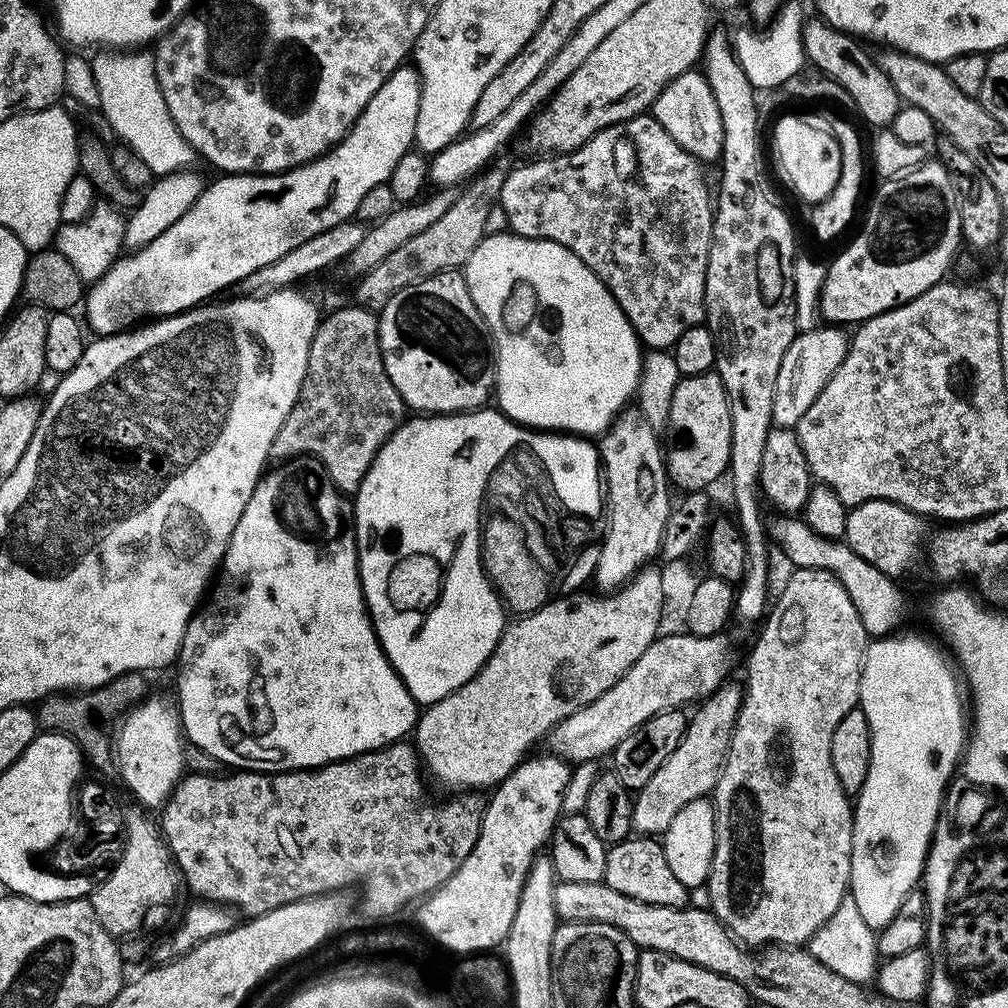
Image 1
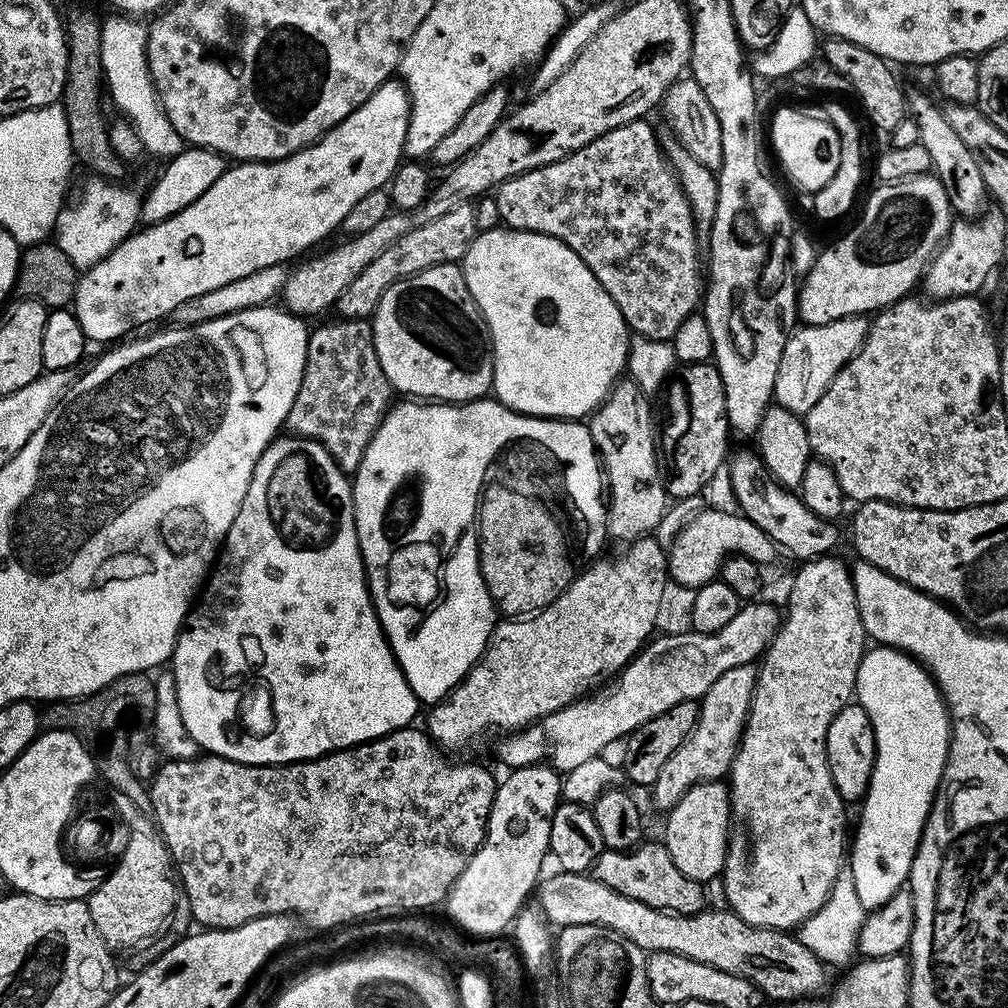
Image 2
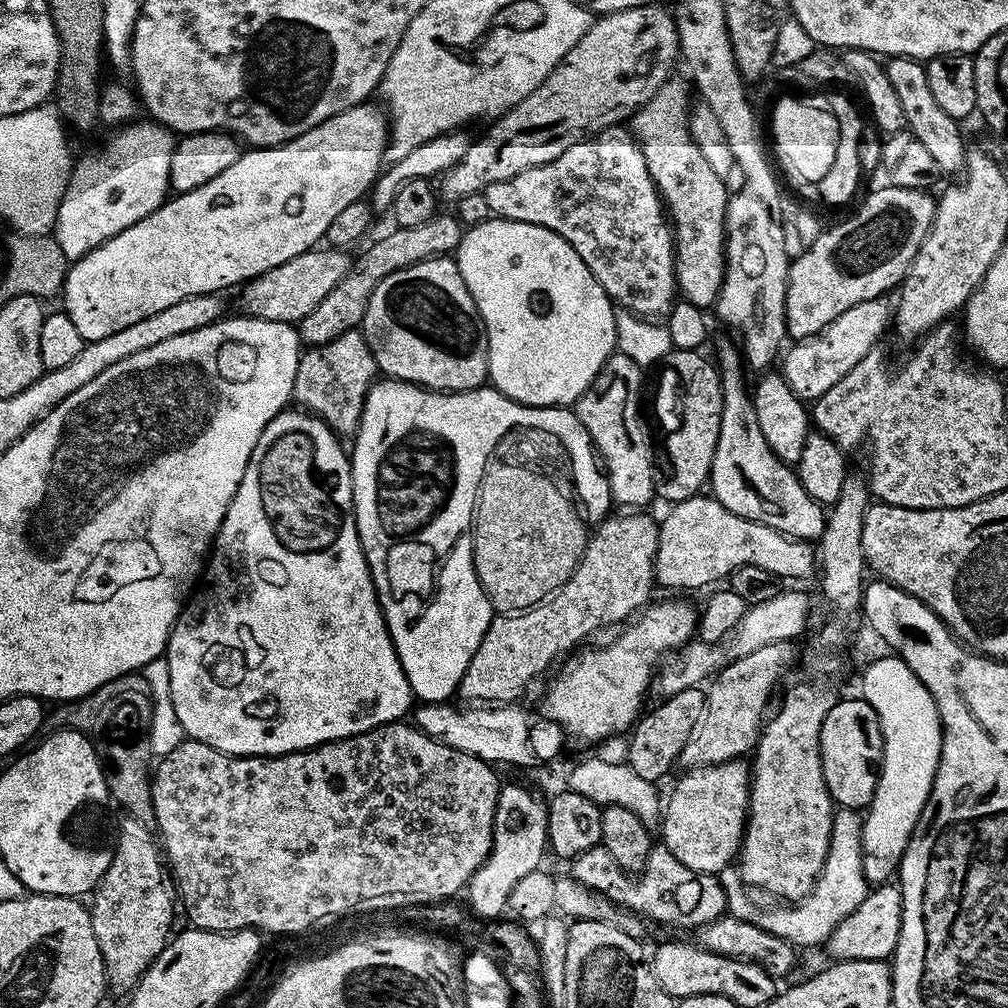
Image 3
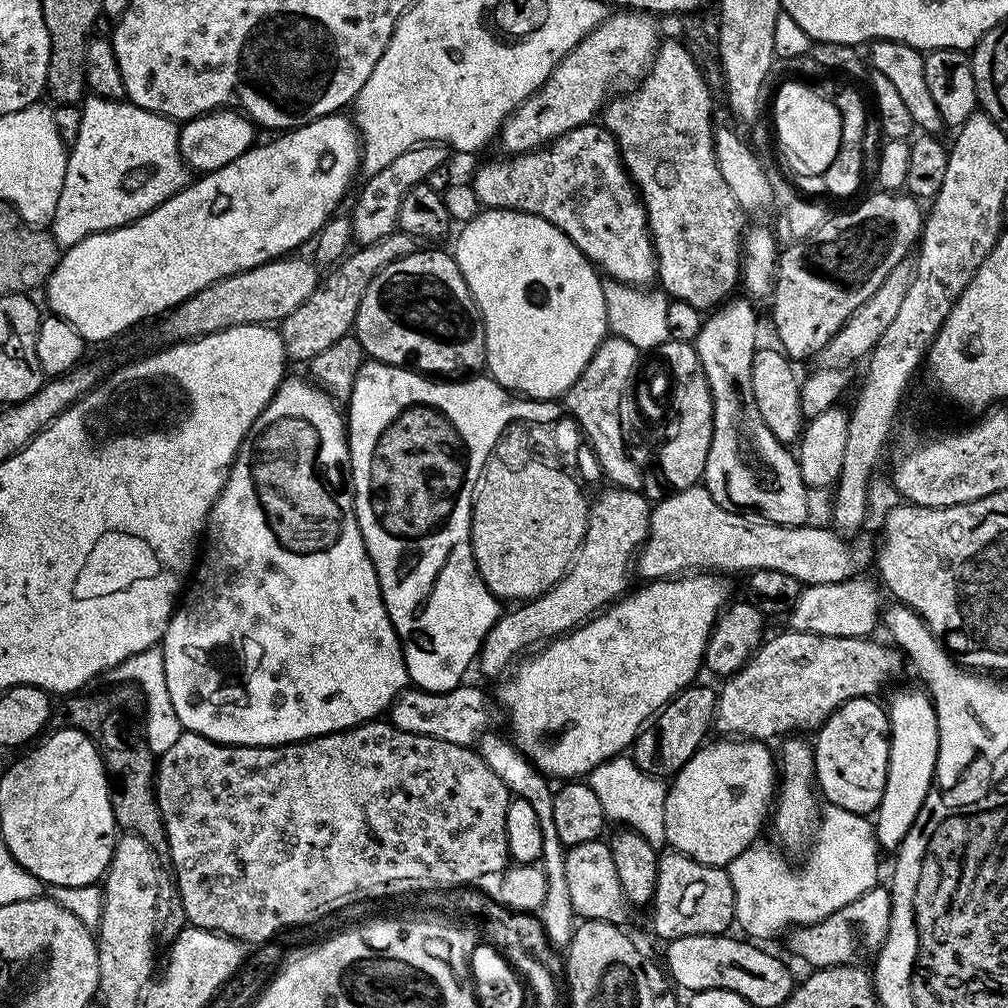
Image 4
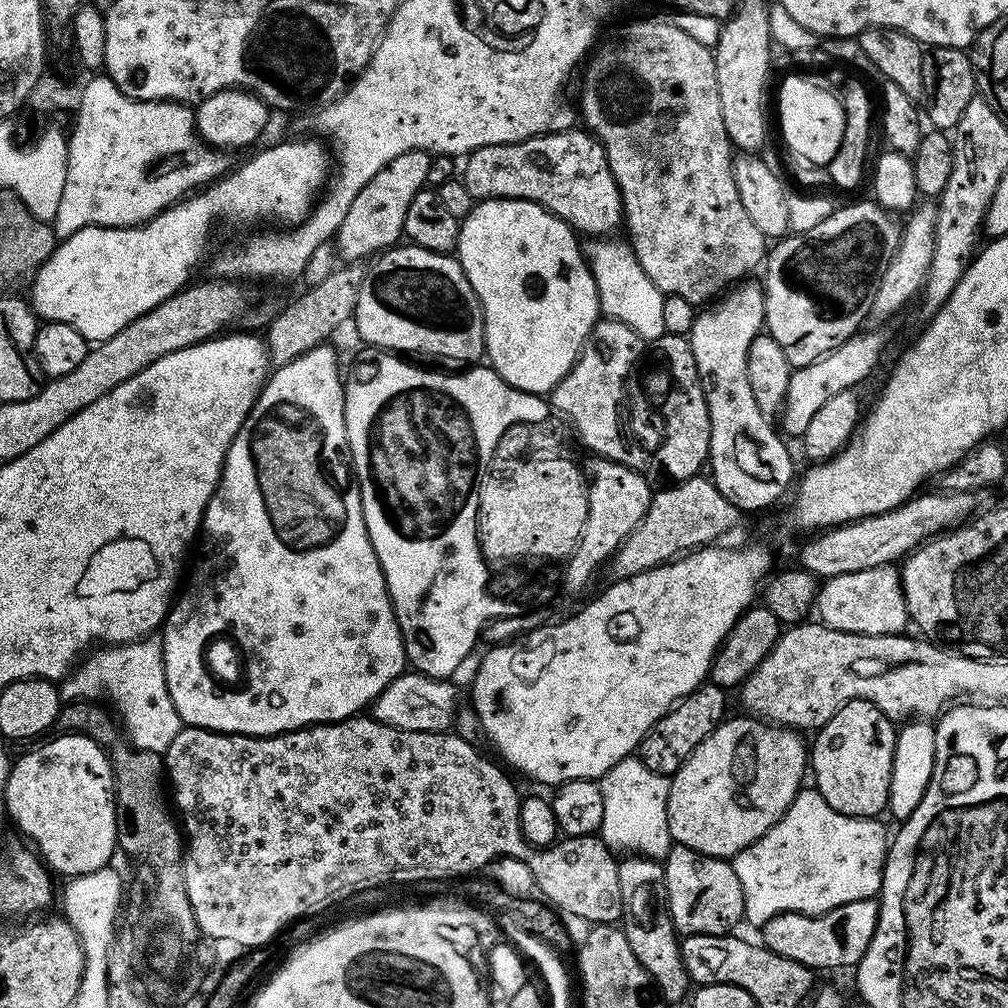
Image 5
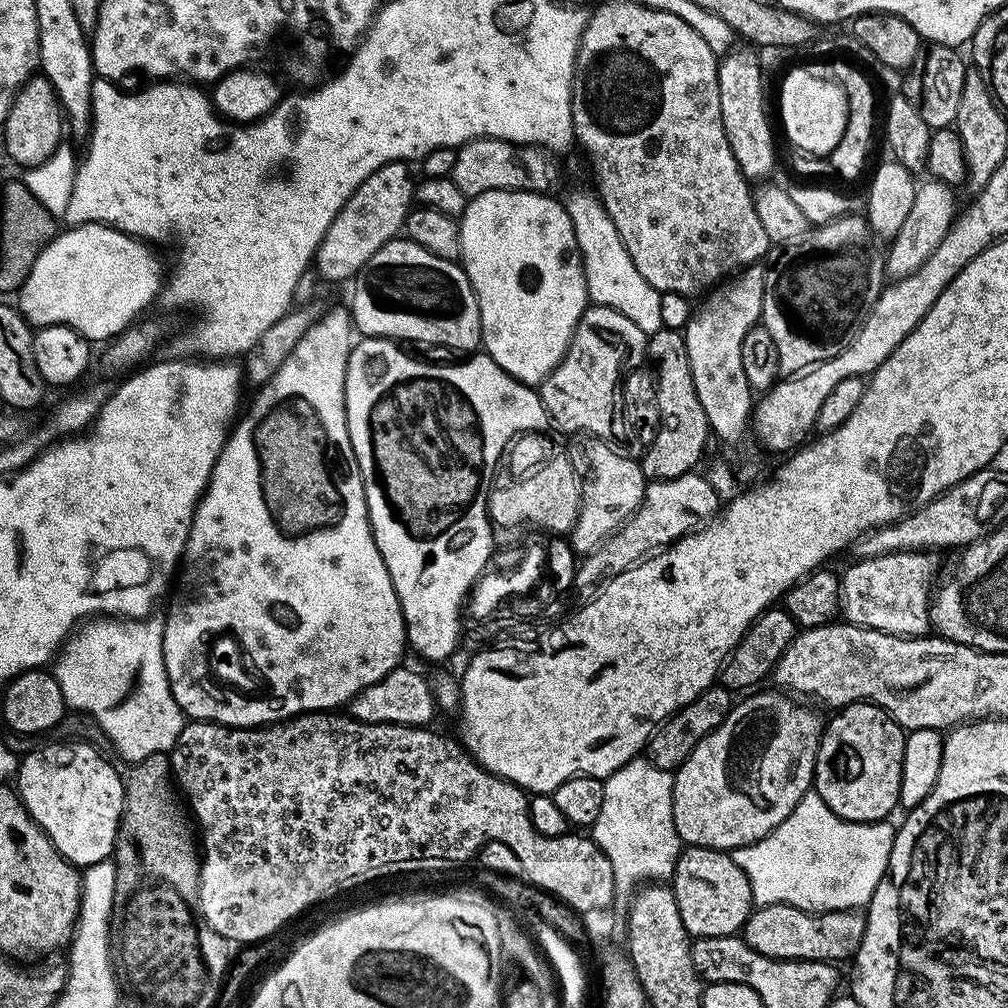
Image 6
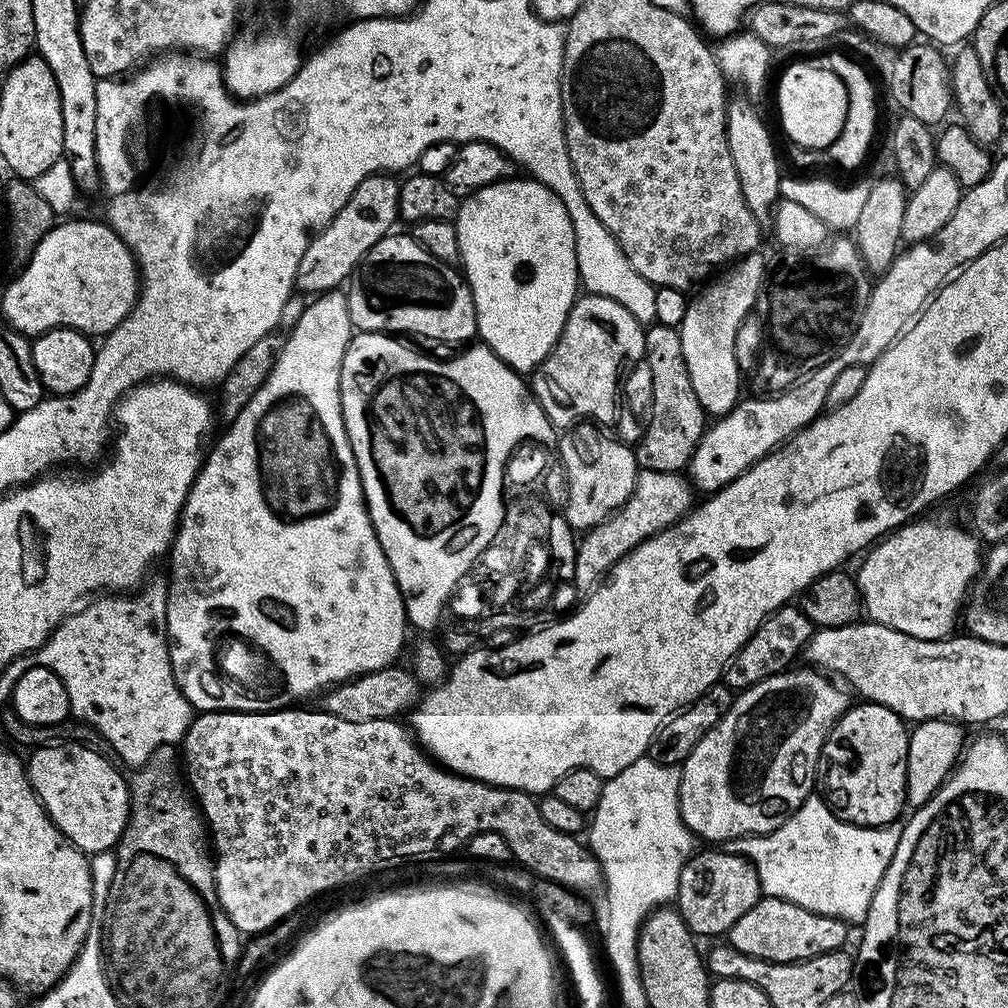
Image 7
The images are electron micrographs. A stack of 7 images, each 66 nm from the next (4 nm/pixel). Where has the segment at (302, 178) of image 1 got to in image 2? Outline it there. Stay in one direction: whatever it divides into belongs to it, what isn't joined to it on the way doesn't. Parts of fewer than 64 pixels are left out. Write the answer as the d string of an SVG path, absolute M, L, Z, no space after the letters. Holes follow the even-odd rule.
M393 78L385 82L382 86L378 86L378 90L374 90L374 94L370 94L370 98L366 98L366 102L362 102L362 106L358 106L358 110L354 110L354 114L350 114L346 119L344 119L342 122L338 122L338 126L334 126L331 128L329 132L327 132L324 136L320 137L319 140L316 141L314 144L307 145L303 148L299 148L298 151L296 151L294 154L290 154L287 156L284 160L257 160L255 162L236 162L233 163L231 166L225 167L224 173L222 174L222 178L218 178L218 182L214 182L214 186L210 186L210 190L206 190L206 194L202 194L202 198L198 198L194 202L190 202L190 206L186 206L182 210L178 210L178 214L174 214L170 218L166 218L162 222L158 222L157 224L149 224L147 227L145 227L143 230L137 230L132 233L131 236L127 236L125 240L123 240L118 247L116 247L115 250L111 252L106 258L102 258L102 262L98 262L93 266L93 268L87 269L79 277L79 280L77 282L77 288L76 288L76 296L74 299L74 311L76 313L76 317L78 318L78 322L82 326L82 330L84 331L85 337L89 341L92 340L112 340L108 342L116 342L119 341L121 338L127 337L129 334L127 332L132 332L135 330L135 328L140 328L143 326L143 324L148 324L151 322L151 320L160 320L163 318L171 317L172 312L177 308L178 306L182 306L182 302L186 302L190 298L198 298L202 294L206 294L206 290L218 290L218 286L226 286L230 282L234 282L238 278L246 278L246 274L254 274L254 270L262 270L266 266L274 266L275 264L282 264L287 265L289 263L288 260L295 261L297 257L296 255L299 254L299 252L304 252L307 250L307 248L312 248L315 246L316 243L319 242L319 240L324 240L327 238L328 235L331 234L332 231L339 229L341 227L341 224L343 222L343 218L346 217L346 214L350 212L351 209L363 197L366 196L366 194L370 194L371 191L378 191L380 189L383 189L385 185L389 183L392 179L392 175L396 172L396 169L400 167L402 163L402 157L405 155L404 150L404 143L406 142L406 138L408 137L408 123L410 122L410 110L412 109L412 104L408 101L408 90L404 87L403 83L399 79Z

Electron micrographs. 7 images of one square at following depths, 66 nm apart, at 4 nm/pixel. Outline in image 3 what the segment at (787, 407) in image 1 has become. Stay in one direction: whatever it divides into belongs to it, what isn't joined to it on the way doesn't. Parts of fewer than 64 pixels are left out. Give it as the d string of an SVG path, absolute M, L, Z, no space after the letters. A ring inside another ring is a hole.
M883 295L858 306L850 306L846 314L838 314L838 318L834 318L834 322L830 322L830 326L818 334L795 341L782 367L782 375L790 390L794 390L794 394L798 394L805 402L815 402L822 394L826 394L826 390L830 390L830 386L850 374L850 370L854 370L854 366L858 366L858 362L862 362L862 358L866 358L866 354L870 354L870 350L881 343L880 335L887 328L889 331L894 320L894 304L888 299L887 295Z

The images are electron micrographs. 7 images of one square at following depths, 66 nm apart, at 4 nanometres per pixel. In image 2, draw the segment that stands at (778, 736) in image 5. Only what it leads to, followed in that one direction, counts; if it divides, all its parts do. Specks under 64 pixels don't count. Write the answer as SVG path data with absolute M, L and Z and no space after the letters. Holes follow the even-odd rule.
M708 780L705 784L696 784L690 790L686 790L686 794L682 794L682 798L666 813L664 824L664 836L662 843L666 846L666 850L670 854L670 858L674 858L674 866L678 866L678 870L682 870L682 874L686 874L686 878L694 878L701 882L709 882L721 875L724 871L724 859L728 853L728 830L732 822L732 798L730 788L727 783L720 780Z

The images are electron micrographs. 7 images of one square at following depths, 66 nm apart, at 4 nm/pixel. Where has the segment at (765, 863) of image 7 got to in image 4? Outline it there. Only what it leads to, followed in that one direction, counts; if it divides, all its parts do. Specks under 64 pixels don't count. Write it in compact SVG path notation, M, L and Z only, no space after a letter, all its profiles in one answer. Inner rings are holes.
M825 803L818 812L818 823L814 828L811 848L812 853L809 854L804 868L791 868L770 845L763 844L763 842L748 848L726 866L728 877L734 886L736 920L744 927L745 937L768 942L764 940L778 935L779 932L787 933L793 926L817 924L834 910L854 902L862 894L866 894L866 890L877 886L876 875L880 872L882 849L876 843L876 829L868 816L859 816L850 810L842 810L838 806Z

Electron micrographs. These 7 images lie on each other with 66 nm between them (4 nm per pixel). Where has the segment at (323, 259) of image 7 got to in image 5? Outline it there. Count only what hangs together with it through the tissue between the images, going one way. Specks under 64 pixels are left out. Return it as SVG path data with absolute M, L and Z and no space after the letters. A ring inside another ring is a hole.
M415 148L394 158L394 162L382 166L382 170L378 170L378 174L374 174L374 178L370 178L362 190L358 190L358 198L354 198L334 237L334 245L341 261L367 261L393 247L403 237L406 209L410 207L414 194L418 194L428 184L431 161L429 153L422 148Z

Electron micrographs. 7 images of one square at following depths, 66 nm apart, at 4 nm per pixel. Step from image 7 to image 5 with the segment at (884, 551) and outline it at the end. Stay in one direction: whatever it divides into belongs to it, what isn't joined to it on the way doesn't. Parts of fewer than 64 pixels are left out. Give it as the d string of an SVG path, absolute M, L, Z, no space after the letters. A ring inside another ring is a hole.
M891 564L827 577L820 585L814 612L819 623L825 624L827 628L854 634L895 636L903 633L907 629L904 627L910 624L900 574Z

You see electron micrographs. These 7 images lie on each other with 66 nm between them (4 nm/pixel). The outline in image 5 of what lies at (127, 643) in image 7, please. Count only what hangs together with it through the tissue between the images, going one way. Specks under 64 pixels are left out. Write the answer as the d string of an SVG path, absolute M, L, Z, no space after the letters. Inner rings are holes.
M156 638L89 651L63 681L62 692L68 698L112 704L132 739L129 740L131 747L142 752L163 754L182 727L180 715L166 686L164 646Z

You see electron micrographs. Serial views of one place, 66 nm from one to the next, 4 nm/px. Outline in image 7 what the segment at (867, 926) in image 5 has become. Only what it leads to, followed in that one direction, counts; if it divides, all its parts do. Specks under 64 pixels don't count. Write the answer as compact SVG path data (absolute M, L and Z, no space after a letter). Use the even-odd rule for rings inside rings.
M777 896L762 898L734 926L726 933L727 943L732 945L734 950L738 950L747 956L762 958L766 962L798 962L799 960L809 960L818 954L830 954L841 951L848 940L849 925L836 916L827 916L806 910L789 900L779 900Z

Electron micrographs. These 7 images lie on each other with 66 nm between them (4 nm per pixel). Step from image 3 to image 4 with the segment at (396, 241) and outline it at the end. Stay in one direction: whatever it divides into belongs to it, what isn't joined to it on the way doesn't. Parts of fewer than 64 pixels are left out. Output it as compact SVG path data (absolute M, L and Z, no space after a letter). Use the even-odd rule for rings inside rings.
M394 231L386 238L382 238L373 244L366 244L349 251L338 264L335 265L317 284L314 294L294 310L284 320L279 321L278 331L284 339L284 350L289 357L296 360L310 362L326 346L334 346L346 335L353 331L356 315L360 309L362 298L366 294L366 286L370 286L372 279L376 277L390 262L398 258L406 258L410 253L417 251L418 244L413 237L402 231Z

